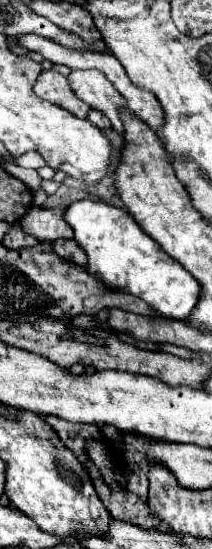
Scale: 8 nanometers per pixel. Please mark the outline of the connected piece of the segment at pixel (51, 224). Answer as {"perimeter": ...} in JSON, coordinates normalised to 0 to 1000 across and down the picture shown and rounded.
{"perimeter":[[[151,375],[132,383],[132,390],[94,401],[104,408],[104,419],[123,426],[151,426],[160,434],[179,434],[189,441],[255,441],[255,437],[283,437],[283,434],[340,434],[340,415],[302,404],[292,397],[302,390],[302,379],[179,379],[179,375]]]}

